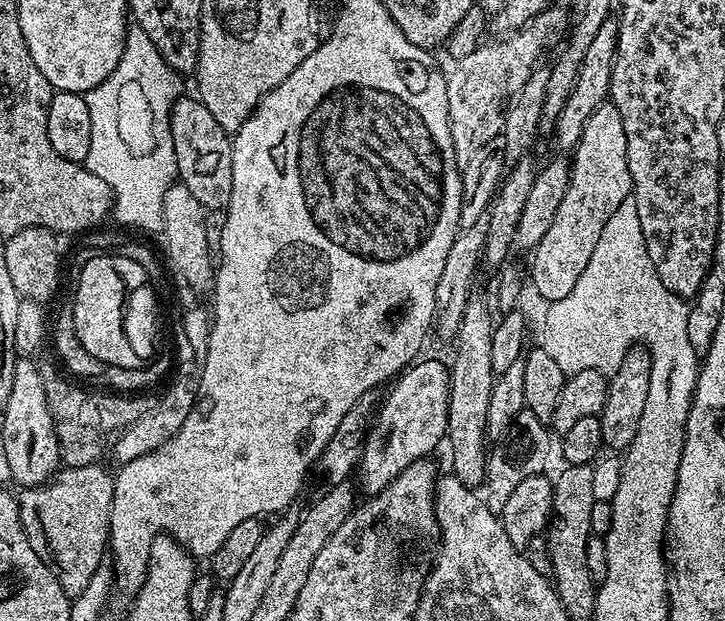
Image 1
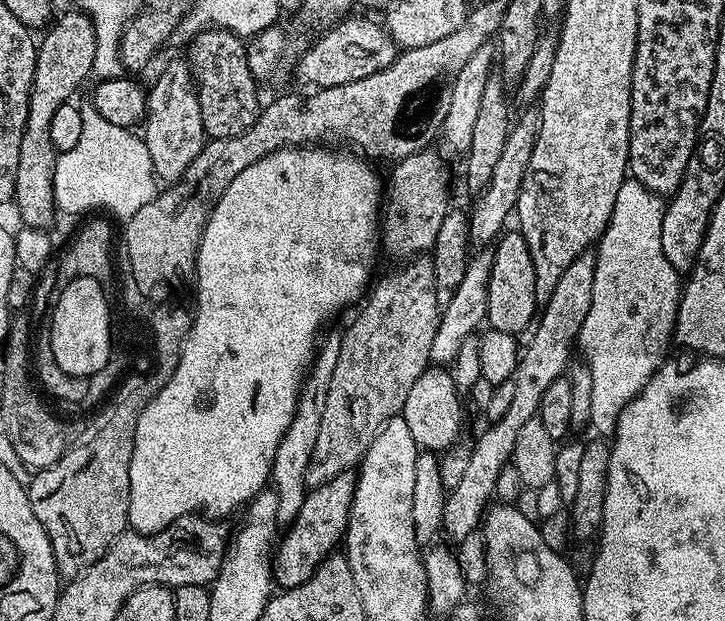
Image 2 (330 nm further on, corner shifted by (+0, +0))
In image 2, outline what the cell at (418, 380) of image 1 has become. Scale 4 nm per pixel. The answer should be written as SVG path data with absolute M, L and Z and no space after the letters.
M352 472L338 474L338 478L309 491L302 510L274 552L272 575L281 589L301 588L303 584L310 582L310 578L319 570L320 563L341 547L344 533L348 531L348 520L352 517L355 494L356 476Z

